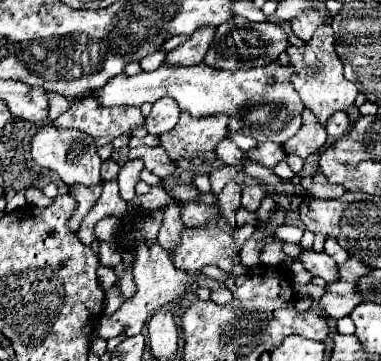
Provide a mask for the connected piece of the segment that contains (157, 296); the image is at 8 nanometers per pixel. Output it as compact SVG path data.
M155 242L153 246L139 246L137 254L135 254L135 262L133 262L133 282L135 282L135 296L125 300L123 306L109 318L101 318L99 326L97 326L97 334L103 340L115 338L123 332L125 328L125 336L135 336L143 330L145 320L151 316L151 312L155 312L157 308L165 306L171 302L171 298L175 298L175 294L179 294L179 290L185 290L187 286L191 286L193 282L197 282L199 286L206 287L210 291L223 289L224 283L211 279L203 273L191 276L187 272L181 272L173 266L173 260L167 256L167 252Z

